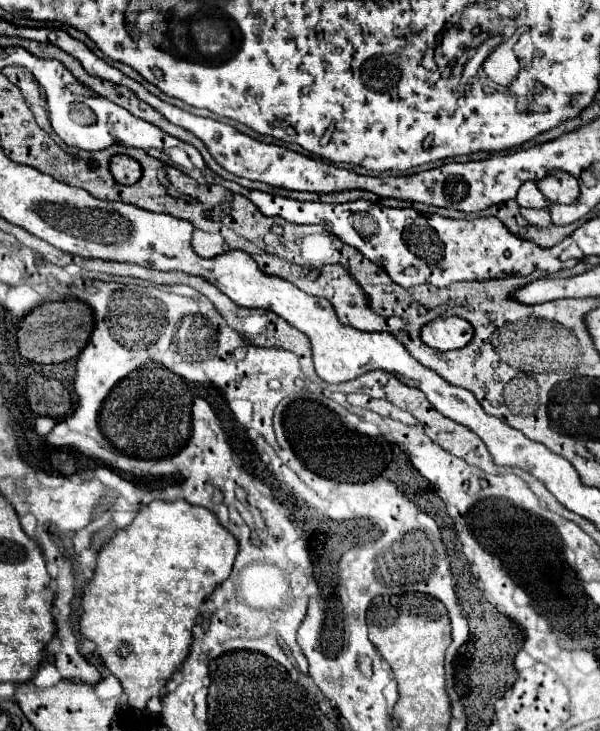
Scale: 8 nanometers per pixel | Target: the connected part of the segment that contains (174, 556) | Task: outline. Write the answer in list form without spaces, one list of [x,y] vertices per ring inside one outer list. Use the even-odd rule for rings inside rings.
[[[153,500],[151,504],[147,504],[145,508],[139,510],[139,514],[135,516],[135,520],[123,528],[123,530],[117,530],[113,540],[109,540],[97,554],[97,568],[95,568],[95,574],[93,578],[85,584],[83,588],[83,596],[81,596],[81,620],[79,620],[79,630],[81,634],[95,642],[99,654],[101,654],[101,660],[105,662],[107,670],[121,682],[125,694],[127,694],[127,702],[131,708],[137,708],[137,710],[143,710],[147,700],[151,696],[159,696],[161,694],[161,688],[167,684],[167,680],[171,678],[171,674],[181,666],[181,662],[187,658],[189,654],[189,646],[191,646],[191,628],[195,624],[195,618],[199,616],[199,606],[201,602],[205,600],[207,594],[213,592],[213,588],[223,582],[229,572],[231,572],[231,566],[233,566],[233,560],[235,560],[235,554],[237,554],[237,542],[235,538],[219,526],[217,518],[203,506],[193,506],[189,504],[187,500],[175,500],[175,502],[163,502],[163,500]]]

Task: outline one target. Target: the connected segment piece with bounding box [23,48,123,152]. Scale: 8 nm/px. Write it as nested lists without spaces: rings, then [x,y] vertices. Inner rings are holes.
[[[23,48],[23,66],[45,88],[51,126],[67,146],[75,146],[75,148],[81,148],[81,150],[95,152],[95,150],[109,148],[111,142],[121,144],[121,118],[111,118],[109,114],[123,114],[123,108],[115,106],[111,110],[105,110],[105,100],[101,100],[97,94],[77,94],[77,92],[73,92],[71,88],[77,80],[57,60],[31,56]],[[111,128],[113,128],[113,138],[111,138]]]

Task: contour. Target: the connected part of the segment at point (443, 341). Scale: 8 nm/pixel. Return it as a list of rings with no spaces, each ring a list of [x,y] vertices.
[[[457,316],[435,318],[423,326],[421,340],[435,350],[459,350],[473,340],[473,326]]]

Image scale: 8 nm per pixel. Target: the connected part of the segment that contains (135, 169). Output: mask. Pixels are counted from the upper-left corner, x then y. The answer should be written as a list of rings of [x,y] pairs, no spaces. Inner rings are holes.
[[[113,156],[109,170],[113,174],[113,178],[119,184],[133,184],[141,178],[141,164],[137,164],[133,158],[129,156]]]

